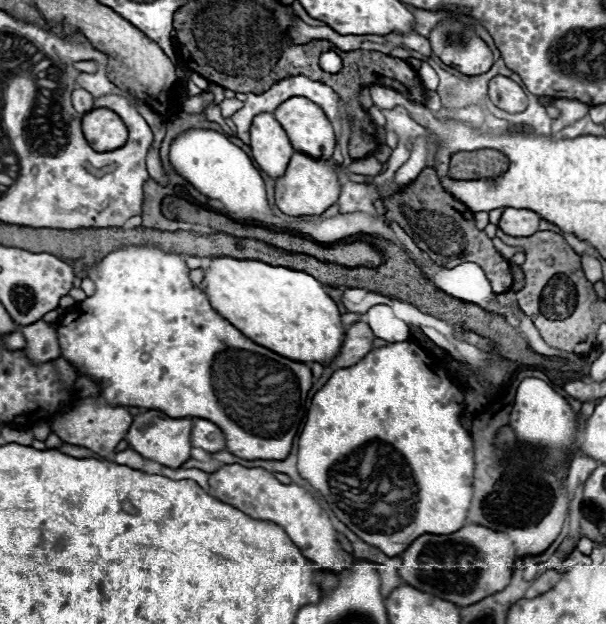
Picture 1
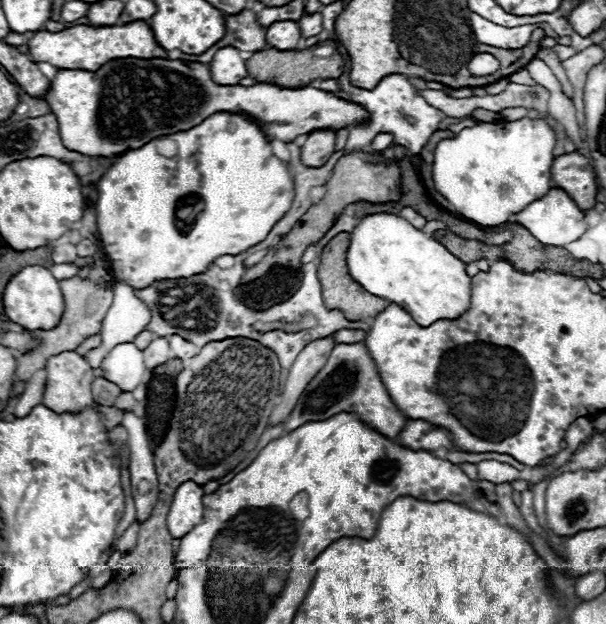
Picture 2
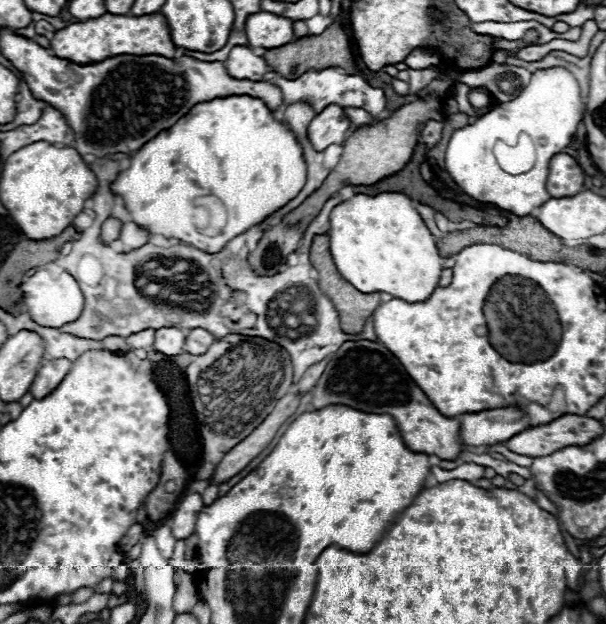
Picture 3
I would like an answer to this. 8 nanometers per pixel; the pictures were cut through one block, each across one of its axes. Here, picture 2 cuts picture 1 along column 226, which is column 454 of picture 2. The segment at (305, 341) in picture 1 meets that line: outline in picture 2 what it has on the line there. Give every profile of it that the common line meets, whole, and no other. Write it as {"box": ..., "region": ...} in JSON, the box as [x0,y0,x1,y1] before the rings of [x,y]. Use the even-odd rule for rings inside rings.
{"box":[346,214,472,326],"region":[[[372,214],[362,218],[356,230],[350,234],[350,248],[346,254],[350,276],[370,294],[390,300],[402,306],[420,326],[430,326],[438,320],[456,320],[468,308],[472,300],[472,278],[466,274],[466,264],[454,258],[440,242],[426,236],[422,230],[410,226],[394,214]]]}

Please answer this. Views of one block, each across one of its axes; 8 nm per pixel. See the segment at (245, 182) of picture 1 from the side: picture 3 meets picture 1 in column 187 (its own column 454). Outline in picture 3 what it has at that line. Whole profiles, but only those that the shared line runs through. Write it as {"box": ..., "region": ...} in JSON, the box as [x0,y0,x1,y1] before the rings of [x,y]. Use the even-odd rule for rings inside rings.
{"box":[444,66,586,216],"region":[[[558,66],[536,70],[530,78],[530,84],[522,90],[522,94],[518,94],[518,98],[498,104],[474,124],[468,124],[452,134],[444,156],[446,170],[460,190],[474,200],[494,204],[516,216],[528,216],[550,198],[546,192],[550,158],[570,146],[584,114],[586,106],[582,102],[580,86],[574,74]],[[521,132],[526,132],[536,142],[536,164],[532,170],[512,176],[498,166],[492,148],[496,140],[515,145]]]}

